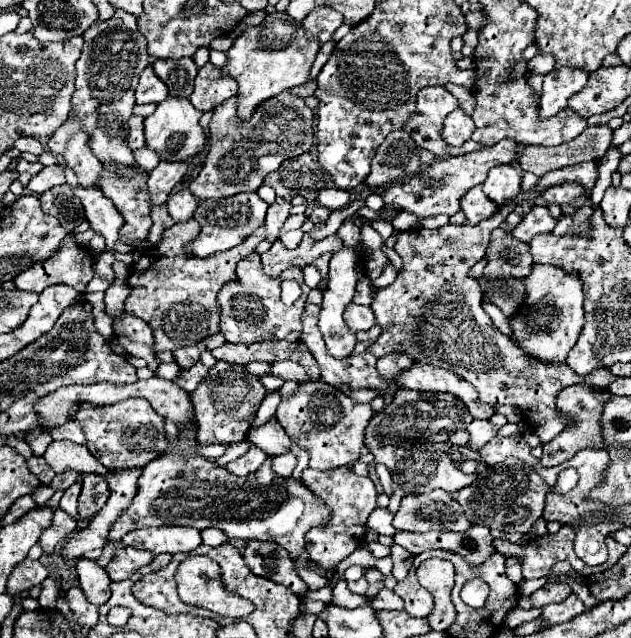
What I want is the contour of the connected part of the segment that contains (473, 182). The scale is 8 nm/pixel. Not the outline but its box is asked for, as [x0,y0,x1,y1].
[382,140,518,218]

